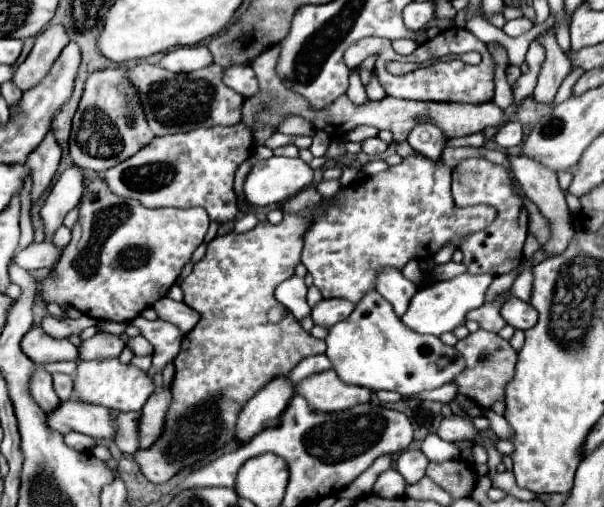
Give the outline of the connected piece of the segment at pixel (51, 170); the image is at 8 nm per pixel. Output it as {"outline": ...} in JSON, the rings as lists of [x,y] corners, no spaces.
{"outline":[[[48,132],[46,138],[40,142],[40,146],[28,154],[26,166],[30,166],[32,180],[34,180],[32,200],[36,200],[52,182],[52,178],[58,170],[58,164],[60,164],[60,156],[62,156],[62,148],[56,142],[52,132]]]}

